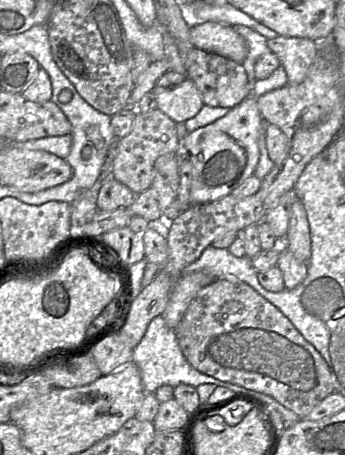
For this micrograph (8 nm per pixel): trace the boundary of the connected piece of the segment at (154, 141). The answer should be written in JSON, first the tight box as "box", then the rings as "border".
{"box":[111,108,180,195],"border":[[[158,108],[138,113],[131,132],[121,139],[116,139],[116,156],[111,175],[138,195],[152,186],[155,162],[168,153],[180,153],[176,123]]]}

